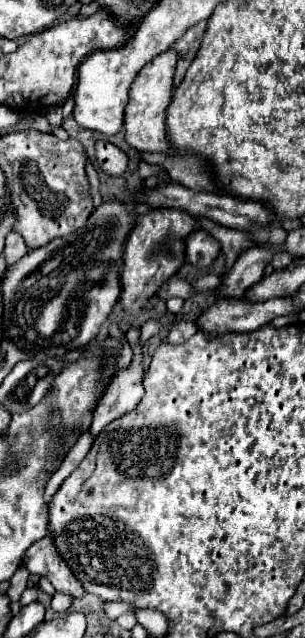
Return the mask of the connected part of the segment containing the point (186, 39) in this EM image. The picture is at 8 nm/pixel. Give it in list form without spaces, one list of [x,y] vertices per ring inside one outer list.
[[[201,21],[201,23],[189,27],[181,35],[181,39],[175,41],[175,45],[173,45],[173,49],[177,51],[177,71],[175,71],[175,81],[173,81],[175,87],[179,87],[179,83],[185,77],[187,67],[193,63],[199,47],[201,47],[201,39],[203,39],[205,31],[207,31],[207,21]]]

